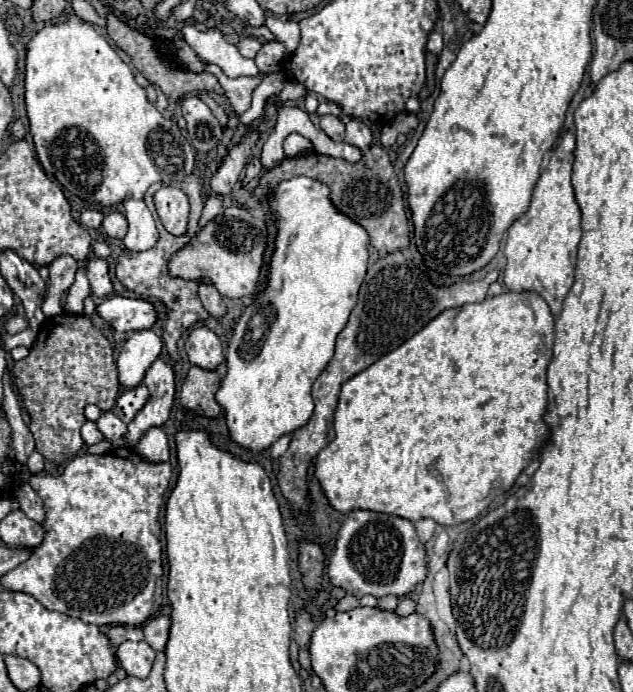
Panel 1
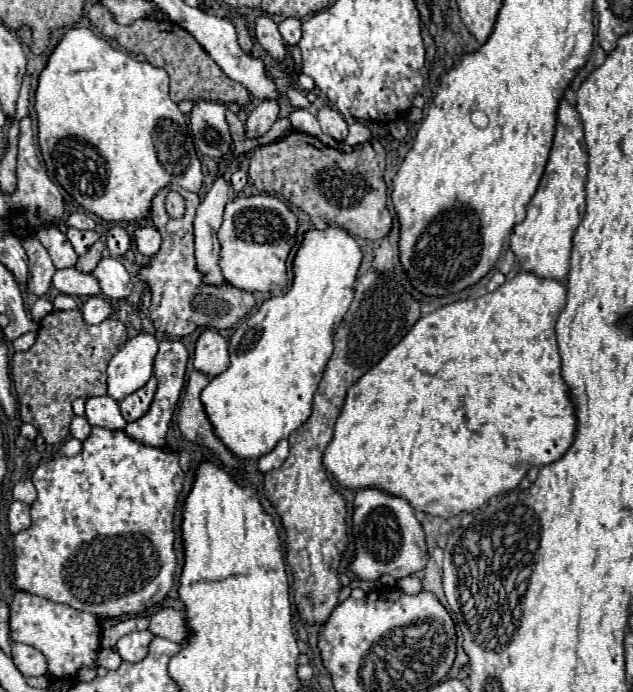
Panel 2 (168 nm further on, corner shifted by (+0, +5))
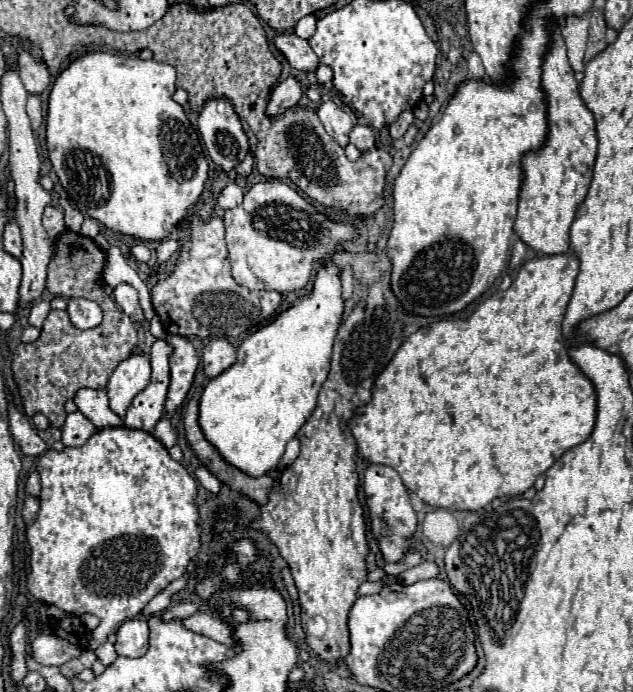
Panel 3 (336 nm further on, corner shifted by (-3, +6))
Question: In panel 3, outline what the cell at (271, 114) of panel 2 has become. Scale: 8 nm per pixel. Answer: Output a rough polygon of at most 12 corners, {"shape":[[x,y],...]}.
{"shape":[[294,76],[270,94],[266,116],[274,118],[294,108],[302,88]]}

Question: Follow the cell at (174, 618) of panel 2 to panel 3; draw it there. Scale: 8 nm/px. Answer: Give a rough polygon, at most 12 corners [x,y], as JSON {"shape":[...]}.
{"shape":[[196,612],[182,618],[186,630],[234,646],[232,626]]}

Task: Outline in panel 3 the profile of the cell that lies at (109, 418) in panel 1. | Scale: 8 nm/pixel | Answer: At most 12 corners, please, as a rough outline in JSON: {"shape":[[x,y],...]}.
{"shape":[[82,388],[74,402],[98,428],[122,426],[106,390]]}

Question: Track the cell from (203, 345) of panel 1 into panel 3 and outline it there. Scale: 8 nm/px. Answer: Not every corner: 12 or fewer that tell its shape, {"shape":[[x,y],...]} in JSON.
{"shape":[[212,338],[202,352],[204,374],[214,378],[236,362],[226,338]]}

